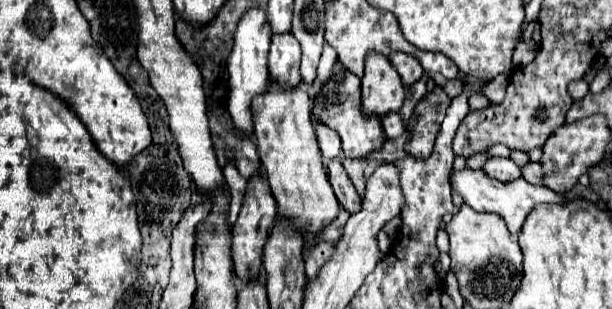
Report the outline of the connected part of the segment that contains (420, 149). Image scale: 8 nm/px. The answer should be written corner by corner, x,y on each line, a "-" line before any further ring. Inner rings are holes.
437,86
415,106
415,126
411,128
409,144
405,144
407,154
411,154
413,158
427,158
431,154
449,102
449,96

